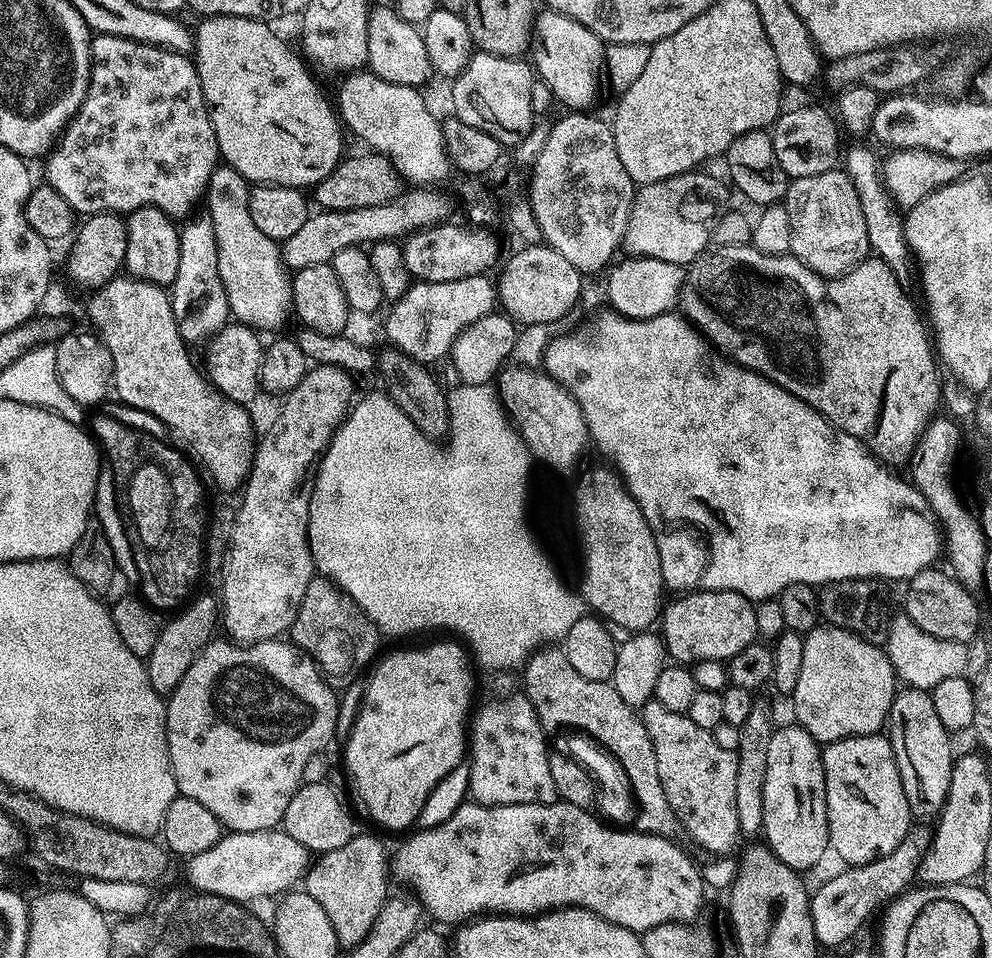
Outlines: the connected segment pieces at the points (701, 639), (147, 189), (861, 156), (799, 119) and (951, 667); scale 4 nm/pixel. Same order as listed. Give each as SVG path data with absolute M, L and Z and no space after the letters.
M693 592L681 595L662 612L664 651L673 661L691 666L698 660L727 661L757 639L753 601L737 592Z
M93 35L92 73L88 83L88 93L82 102L82 106L77 110L74 119L70 121L60 139L56 141L50 155L47 157L46 163L48 163L46 183L53 187L69 203L69 206L72 207L76 214L106 211L127 214L139 208L154 206L177 222L191 217L197 211L197 209L195 210L196 203L199 200L201 203L205 199L210 178L221 163L214 126L210 122L208 103L205 102L202 94L202 86L196 73L195 63L185 53L172 52L169 48L161 48L158 44L143 44L137 40L122 38L121 36Z
M852 148L849 152L847 149L842 160L842 168L854 182L854 190L858 190L858 198L862 202L862 218L866 218L869 249L879 259L885 260L893 272L904 274L908 264L910 268L910 253L908 243L904 240L904 225L901 215L894 209L893 203L884 189L878 158L876 160L875 154L868 148Z
M792 108L789 112L787 109L781 111L776 123L771 125L774 154L789 178L806 178L810 174L822 174L837 167L842 156L842 132L838 127L837 117L829 112L824 108Z
M903 614L893 615L888 625L886 651L892 669L909 688L931 690L946 678L963 676L966 670L968 647L967 644L950 642L942 638L934 638L934 634L926 634L909 616Z

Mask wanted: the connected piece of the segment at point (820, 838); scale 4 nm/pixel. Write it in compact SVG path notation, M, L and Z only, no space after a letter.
M777 727L766 750L766 780L762 782L762 829L767 847L786 866L812 868L829 851L828 807L821 745L804 728Z

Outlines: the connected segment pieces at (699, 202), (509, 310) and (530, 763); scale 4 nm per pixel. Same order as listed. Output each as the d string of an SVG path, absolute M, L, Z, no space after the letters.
M693 170L662 182L639 185L625 230L623 251L626 250L629 257L660 259L683 266L701 259L709 247L718 218L729 207L729 185L725 184L716 176L707 176L704 170Z
M536 242L531 246L524 246L521 252L516 252L508 261L503 261L502 267L499 269L500 280L495 281L496 294L498 297L499 307L502 309L503 315L507 316L509 320L515 322L520 326L527 326L530 324L547 324L549 326L555 325L555 320L560 320L576 303L580 300L580 280L582 274L578 269L570 264L558 252L558 250L549 247L544 242Z
M518 694L518 696L504 696L501 700L492 700L480 713L473 715L470 720L470 759L468 764L468 788L472 791L471 799L478 804L485 804L486 807L490 806L506 806L507 804L555 804L558 797L556 795L556 787L554 786L554 778L550 778L550 762L548 757L550 755L550 749L544 739L546 739L546 733L544 728L539 722L538 717L535 714L535 708L531 705L530 701L524 694Z

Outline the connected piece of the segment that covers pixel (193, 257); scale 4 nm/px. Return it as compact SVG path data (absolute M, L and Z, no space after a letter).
M197 215L180 228L178 274L170 286L170 295L172 313L185 345L207 341L229 323L226 286L222 286L222 274L218 274L218 238L214 238L214 226L207 215Z

